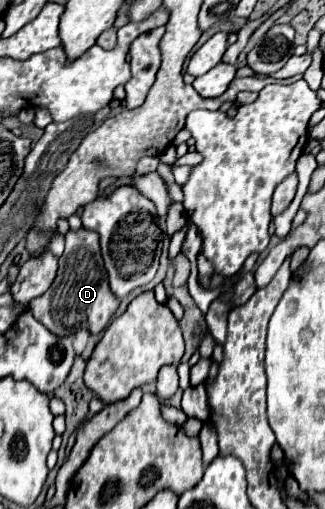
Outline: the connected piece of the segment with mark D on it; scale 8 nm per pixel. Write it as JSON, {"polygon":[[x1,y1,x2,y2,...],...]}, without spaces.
{"polygon":[[69,230,65,234,65,252,59,258,59,272,51,288,29,302,33,316,57,336,69,336,79,328,87,328,91,334,105,330,119,306,119,298,109,288,109,276,101,258,99,234,93,230]]}

